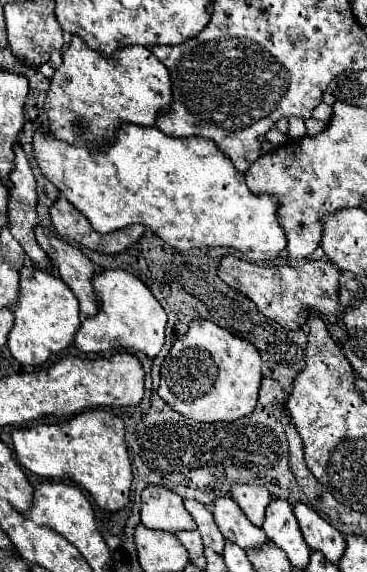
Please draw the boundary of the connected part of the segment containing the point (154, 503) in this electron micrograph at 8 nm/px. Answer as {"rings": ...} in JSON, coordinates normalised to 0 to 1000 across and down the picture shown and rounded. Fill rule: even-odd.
{"rings":[[[417,848],[384,858],[384,914],[411,925],[439,925],[460,932],[482,932],[493,925],[531,925],[531,911],[499,886],[499,872],[471,858],[455,858],[450,851],[417,851]]]}

